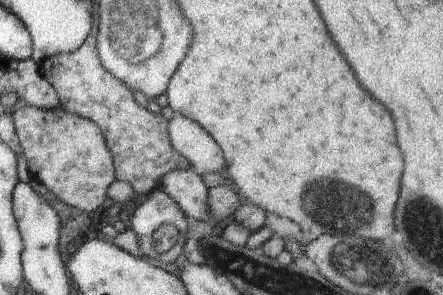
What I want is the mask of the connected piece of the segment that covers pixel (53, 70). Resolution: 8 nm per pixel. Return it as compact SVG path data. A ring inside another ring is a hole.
M97 26L89 32L87 40L75 52L47 56L38 65L41 76L56 90L60 106L67 112L90 119L99 126L114 160L116 180L127 181L136 195L147 195L157 189L160 179L167 172L192 168L191 163L173 148L169 140L168 120L162 114L153 113L139 105L133 97L134 92L103 68L97 54Z

